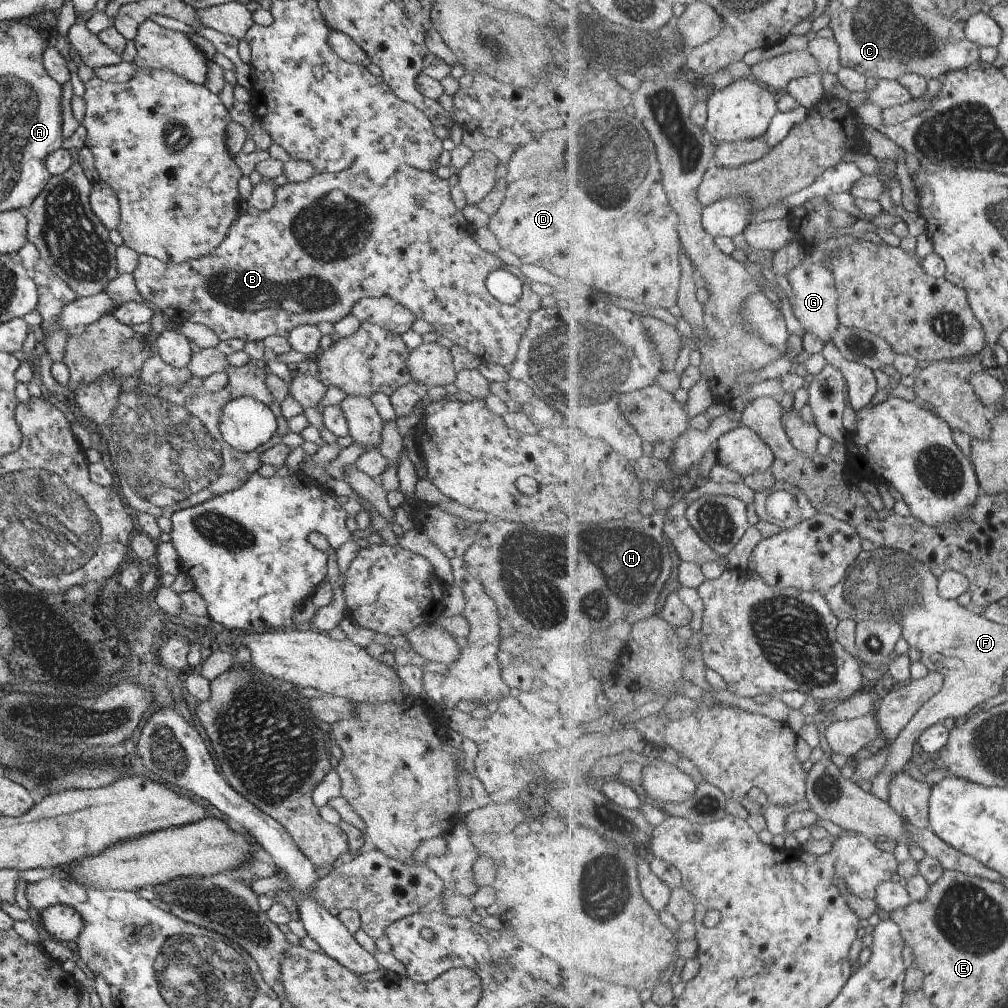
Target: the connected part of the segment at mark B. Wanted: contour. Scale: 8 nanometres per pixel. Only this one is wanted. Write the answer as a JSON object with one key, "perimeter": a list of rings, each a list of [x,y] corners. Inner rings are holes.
{"perimeter":[[[381,148],[377,152],[369,150],[365,154],[359,154],[347,170],[337,173],[316,173],[304,182],[286,183],[282,186],[276,186],[273,192],[273,206],[269,210],[259,213],[249,211],[243,216],[236,217],[235,221],[231,222],[231,226],[227,228],[228,233],[225,234],[225,238],[219,242],[215,250],[211,254],[201,256],[201,258],[196,260],[172,264],[161,262],[154,257],[139,255],[137,266],[131,272],[139,296],[148,303],[155,305],[164,317],[173,322],[178,323],[184,320],[198,323],[211,330],[218,341],[236,338],[244,343],[257,342],[257,340],[263,341],[269,336],[287,337],[287,334],[297,326],[317,325],[319,322],[329,322],[333,325],[333,322],[337,322],[337,320],[349,315],[353,304],[361,298],[387,296],[400,306],[407,308],[416,319],[421,319],[431,324],[435,329],[435,333],[445,336],[454,345],[461,346],[470,354],[477,358],[482,358],[485,362],[494,363],[503,368],[510,368],[518,349],[518,342],[527,328],[531,312],[540,308],[545,301],[542,301],[537,294],[531,291],[533,282],[524,275],[521,276],[521,272],[513,270],[515,277],[519,276],[523,280],[522,297],[515,304],[499,305],[497,300],[485,289],[484,281],[493,270],[502,269],[504,264],[495,254],[484,252],[472,240],[472,228],[465,221],[462,213],[453,205],[447,181],[441,180],[433,172],[421,172],[421,170],[416,170],[411,168],[411,166],[393,168],[393,166],[399,166],[397,163],[399,158],[399,152],[393,154],[393,152],[385,152]],[[377,157],[385,157],[385,162],[379,164]]]}

